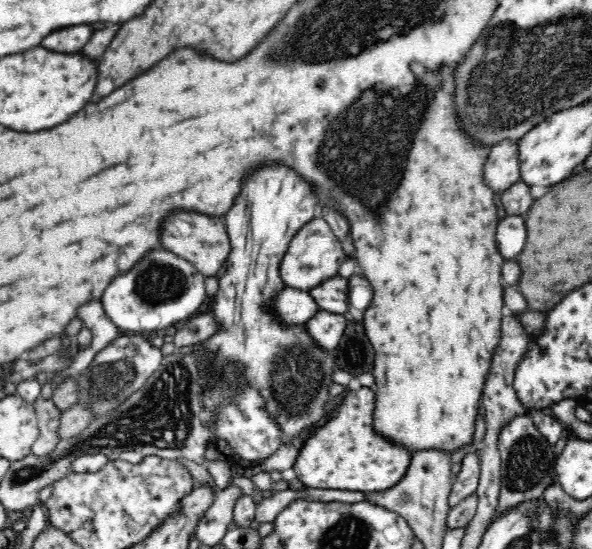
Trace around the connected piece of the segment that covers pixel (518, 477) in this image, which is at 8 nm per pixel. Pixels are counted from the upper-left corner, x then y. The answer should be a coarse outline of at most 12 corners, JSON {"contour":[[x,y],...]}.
{"contour":[[529,415],[503,425],[488,527],[556,481],[554,446]]}

